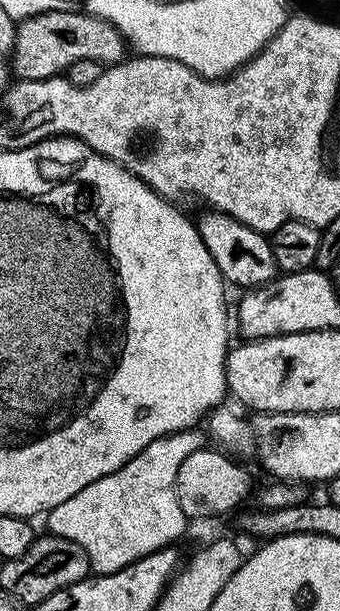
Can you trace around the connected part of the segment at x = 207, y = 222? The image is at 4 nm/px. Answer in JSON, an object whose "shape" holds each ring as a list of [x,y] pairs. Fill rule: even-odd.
{"shape":[[[205,211],[201,218],[196,218],[195,224],[203,239],[203,247],[211,251],[211,259],[215,259],[215,267],[219,267],[222,278],[230,286],[238,285],[238,290],[241,291],[258,289],[278,276],[275,255],[271,251],[269,237],[266,234],[239,223],[239,219],[228,217],[226,213],[216,211]]]}

